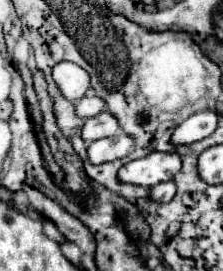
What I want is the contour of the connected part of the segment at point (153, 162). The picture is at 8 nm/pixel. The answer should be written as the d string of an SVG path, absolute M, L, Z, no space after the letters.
M153 151L141 159L129 161L119 169L119 181L153 187L161 181L173 179L181 171L181 157L177 153L159 153Z

